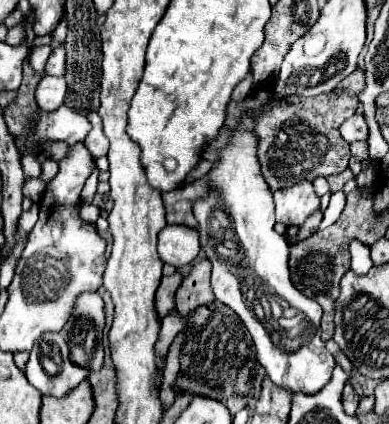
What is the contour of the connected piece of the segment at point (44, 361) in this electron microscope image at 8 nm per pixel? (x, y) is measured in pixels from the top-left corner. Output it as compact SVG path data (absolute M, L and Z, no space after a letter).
M84 293L78 299L76 307L76 317L62 329L60 333L46 333L30 351L30 361L26 363L26 379L42 393L42 395L52 395L52 397L66 397L78 383L82 383L92 371L102 367L104 361L104 345L102 345L102 333L104 333L104 301L98 293Z

